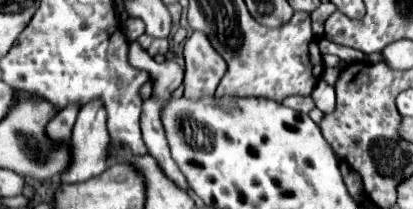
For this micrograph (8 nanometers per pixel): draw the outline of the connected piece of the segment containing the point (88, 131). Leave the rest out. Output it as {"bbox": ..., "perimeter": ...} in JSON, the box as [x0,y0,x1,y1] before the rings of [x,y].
{"bbox":[60,100,110,184],"perimeter":[[[94,100],[94,104],[84,104],[80,108],[72,136],[70,136],[70,146],[72,146],[72,164],[60,176],[62,182],[68,182],[68,184],[84,182],[84,180],[90,180],[92,176],[98,176],[106,170],[110,136],[108,136],[108,130],[106,130],[106,110],[102,108],[102,100]]]}

